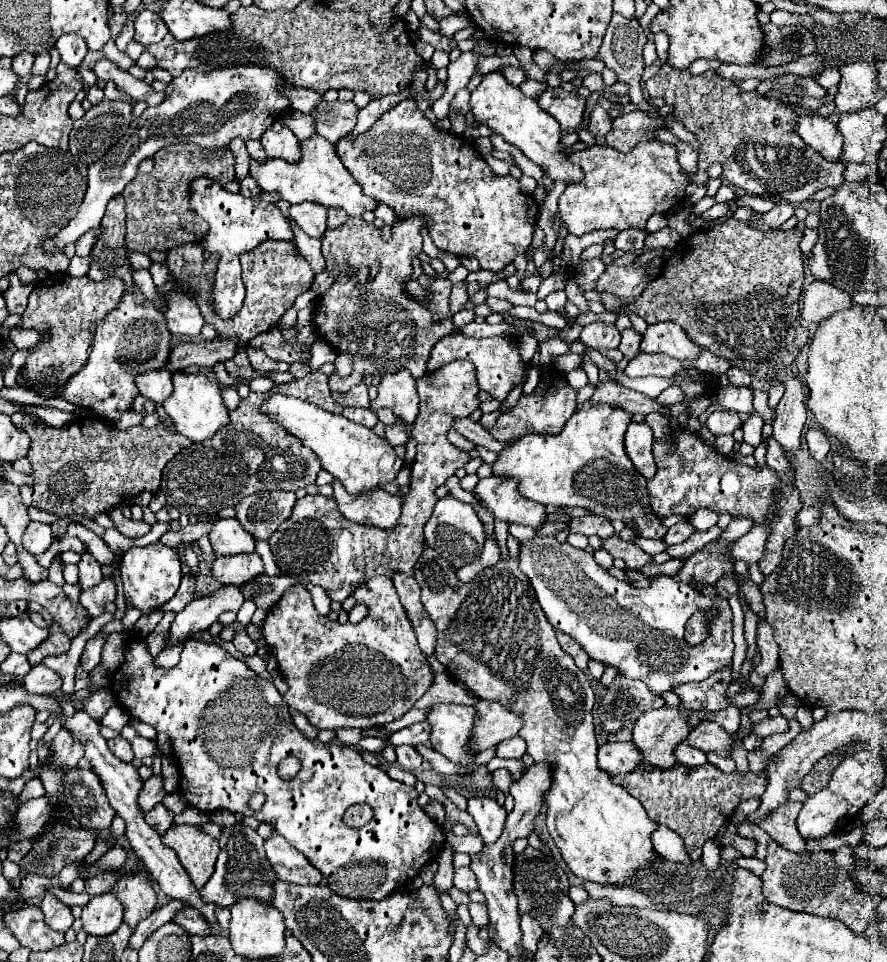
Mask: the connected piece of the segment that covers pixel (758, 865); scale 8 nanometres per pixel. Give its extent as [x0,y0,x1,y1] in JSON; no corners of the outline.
[733,856,765,876]

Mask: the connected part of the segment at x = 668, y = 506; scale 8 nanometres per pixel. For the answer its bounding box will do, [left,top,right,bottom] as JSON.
[647,430,803,576]

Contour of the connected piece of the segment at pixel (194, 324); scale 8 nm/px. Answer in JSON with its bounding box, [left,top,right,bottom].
[165,292,205,340]

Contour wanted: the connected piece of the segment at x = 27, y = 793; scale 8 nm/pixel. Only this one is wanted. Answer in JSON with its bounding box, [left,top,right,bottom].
[19,778,45,802]

